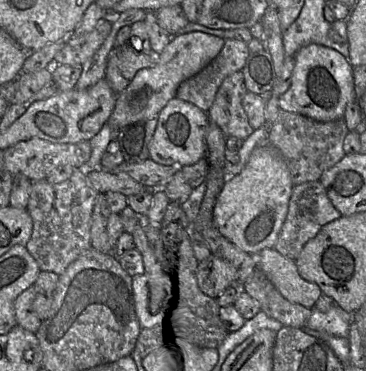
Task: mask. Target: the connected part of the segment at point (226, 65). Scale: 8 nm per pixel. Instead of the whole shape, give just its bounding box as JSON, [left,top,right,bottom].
[175,40,249,112]

